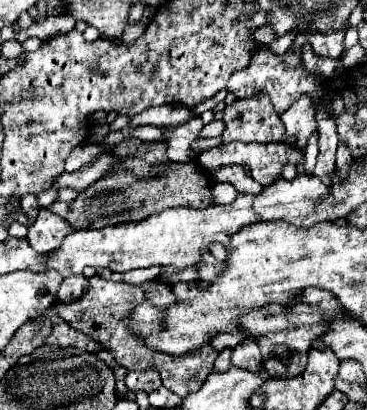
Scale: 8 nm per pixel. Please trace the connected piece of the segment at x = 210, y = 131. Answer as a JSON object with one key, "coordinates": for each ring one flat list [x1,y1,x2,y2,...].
{"coordinates":[[214,119,212,123,204,125,200,137,220,137,222,131,224,131,224,121,222,119]]}

